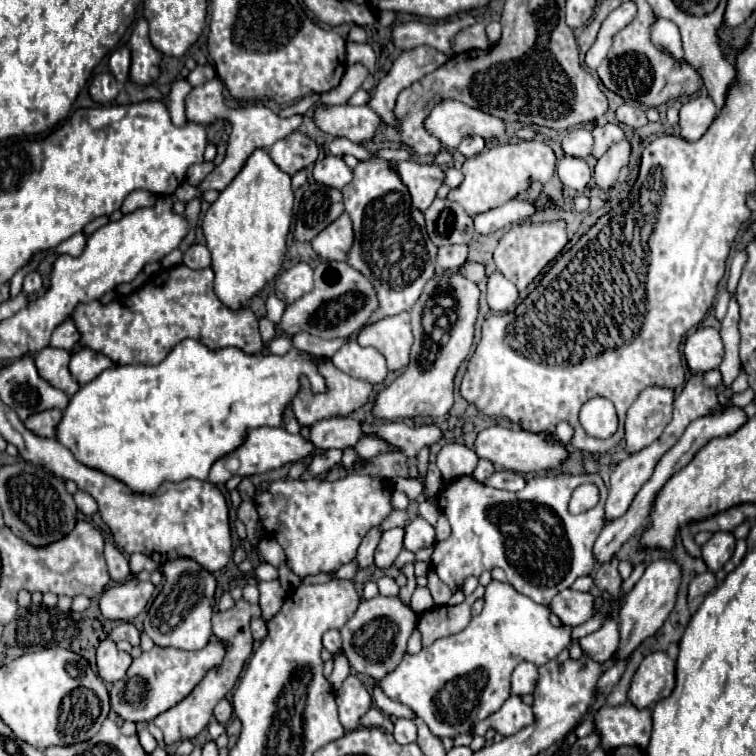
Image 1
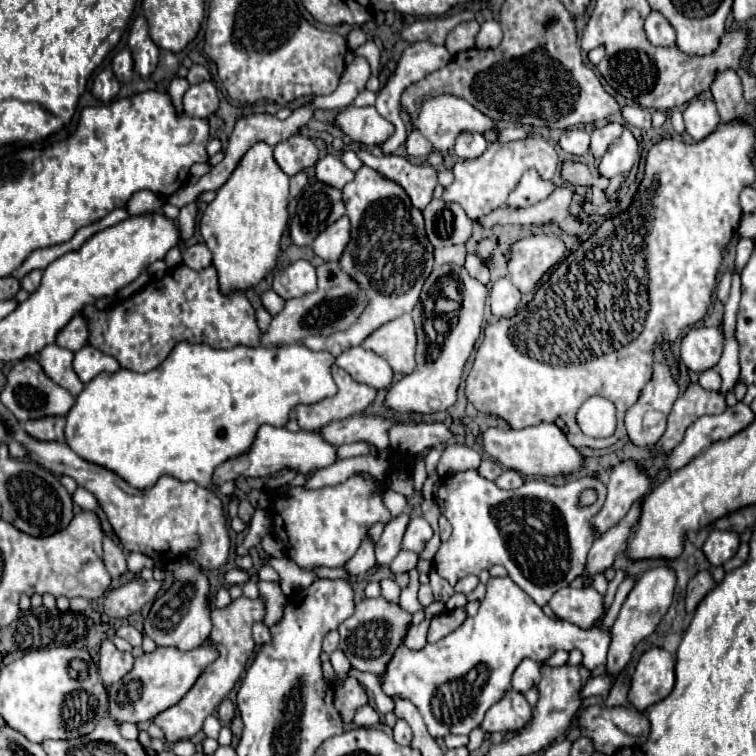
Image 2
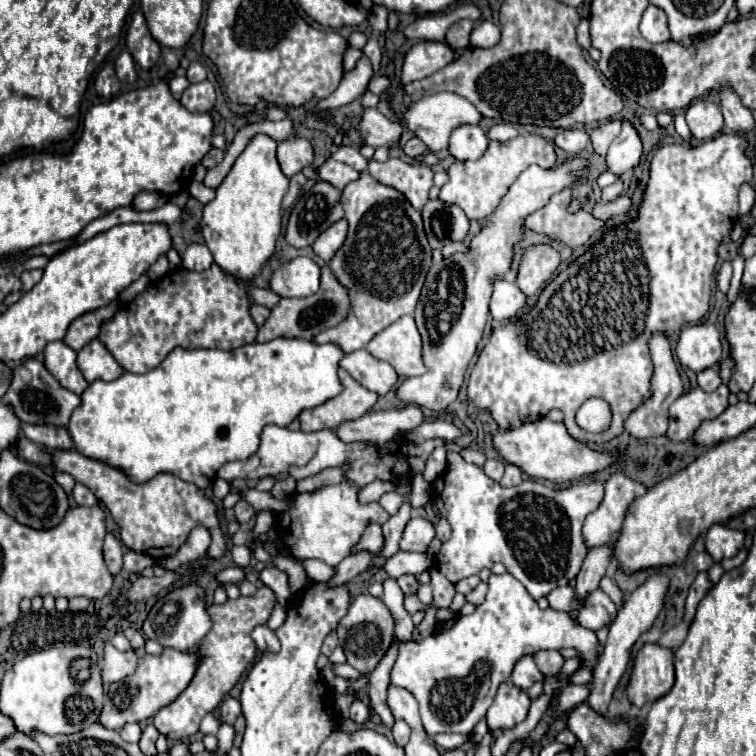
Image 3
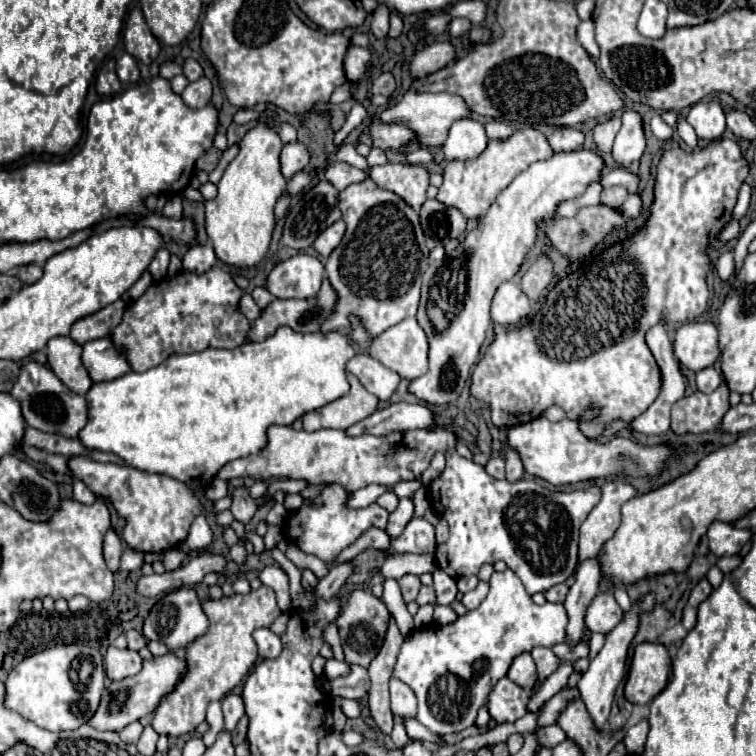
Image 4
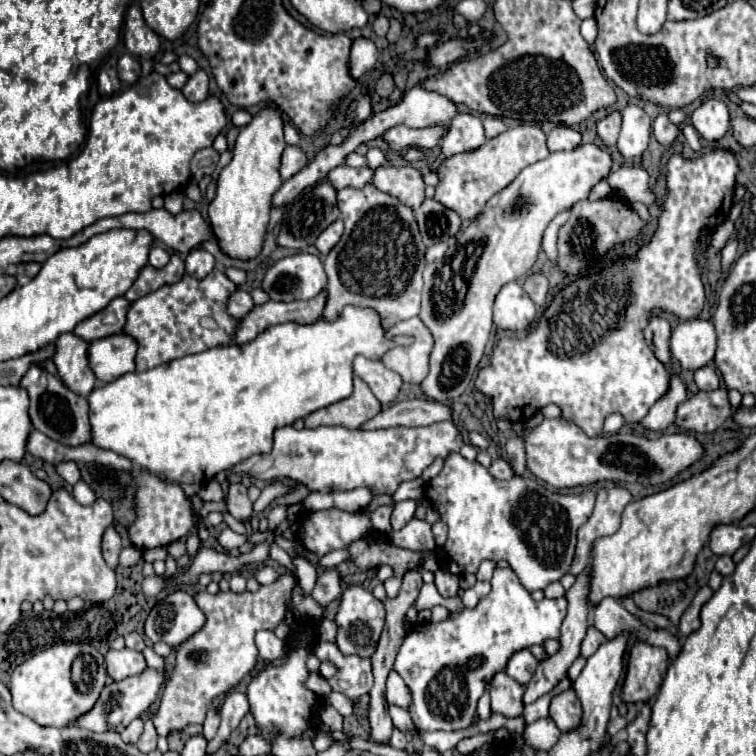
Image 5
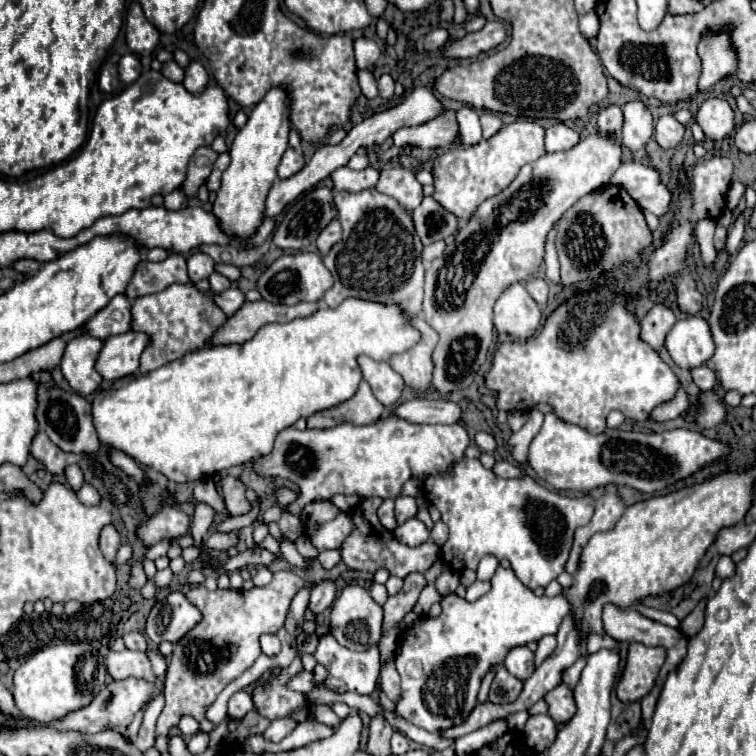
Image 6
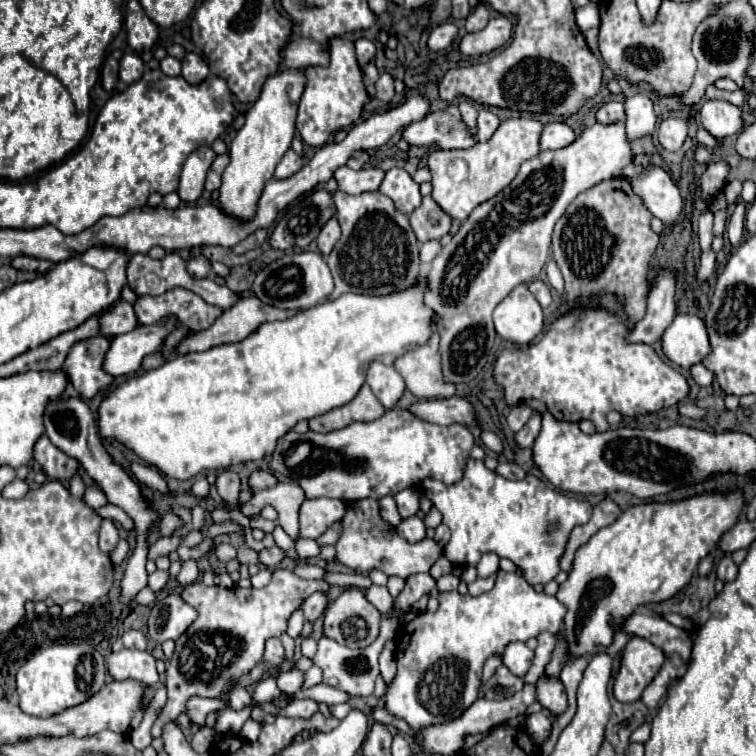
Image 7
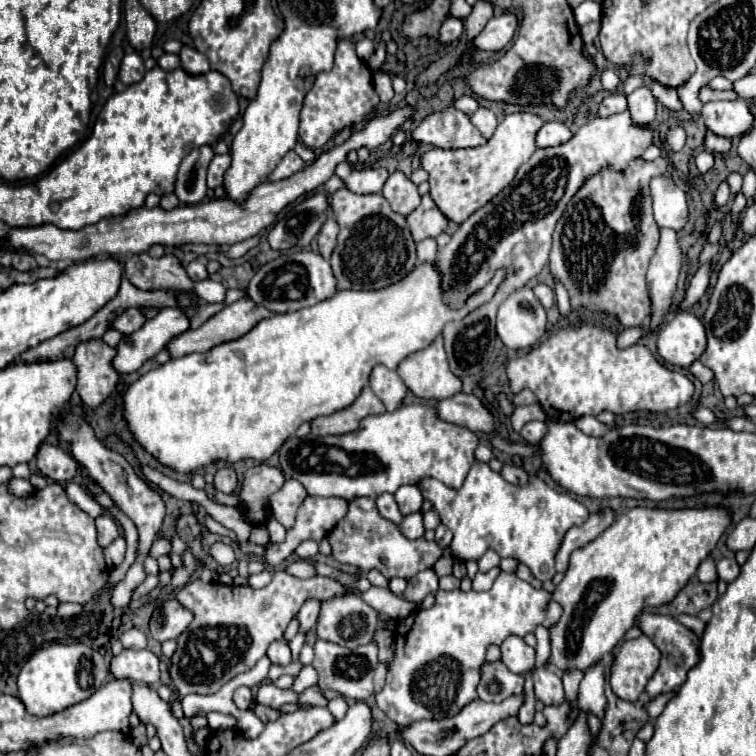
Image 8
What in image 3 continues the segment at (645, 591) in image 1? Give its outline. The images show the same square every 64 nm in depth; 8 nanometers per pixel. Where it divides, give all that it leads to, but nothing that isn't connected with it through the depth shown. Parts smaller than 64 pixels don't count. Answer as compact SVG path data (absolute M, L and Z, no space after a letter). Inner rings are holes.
M654 574L650 576L642 586L638 586L634 592L630 592L624 600L624 604L618 608L618 614L616 618L612 620L612 626L610 626L610 634L606 638L606 644L604 644L604 654L602 654L602 660L598 660L598 664L594 666L594 678L590 682L592 686L592 694L590 698L586 700L596 712L604 714L610 700L612 700L612 692L614 688L618 686L628 662L630 662L630 650L634 646L634 642L652 628L656 616L660 614L660 610L664 608L664 598L666 598L666 592L668 592L668 586L670 586L670 578L666 574Z

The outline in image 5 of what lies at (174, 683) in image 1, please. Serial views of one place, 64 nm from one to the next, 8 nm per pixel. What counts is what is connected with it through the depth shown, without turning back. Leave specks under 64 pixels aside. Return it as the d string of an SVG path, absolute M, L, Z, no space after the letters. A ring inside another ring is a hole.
M146 668L142 674L124 678L120 682L112 682L108 686L104 686L96 706L82 716L82 720L78 720L78 726L92 730L92 732L106 732L106 730L114 730L114 732L122 732L134 718L146 714L150 710L150 706L156 702L158 694L160 694L160 686L166 680L166 672L164 670L154 670L154 668Z

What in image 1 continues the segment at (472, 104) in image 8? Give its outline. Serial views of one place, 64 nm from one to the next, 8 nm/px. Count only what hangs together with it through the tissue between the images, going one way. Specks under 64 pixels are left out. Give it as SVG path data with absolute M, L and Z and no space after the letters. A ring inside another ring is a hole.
M470 136L470 138L466 138L466 140L462 140L462 144L458 146L458 152L462 154L462 156L466 156L466 158L470 158L470 156L476 156L476 154L480 154L482 150L484 150L484 140L480 138L480 136Z

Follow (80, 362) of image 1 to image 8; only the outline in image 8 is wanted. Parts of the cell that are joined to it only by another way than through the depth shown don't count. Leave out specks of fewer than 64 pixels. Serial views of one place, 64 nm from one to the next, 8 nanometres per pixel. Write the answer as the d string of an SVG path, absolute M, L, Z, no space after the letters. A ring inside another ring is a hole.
M164 308L154 320L132 334L126 334L118 346L112 366L118 374L136 372L146 360L154 358L174 336L186 332L190 326L188 316L180 308Z

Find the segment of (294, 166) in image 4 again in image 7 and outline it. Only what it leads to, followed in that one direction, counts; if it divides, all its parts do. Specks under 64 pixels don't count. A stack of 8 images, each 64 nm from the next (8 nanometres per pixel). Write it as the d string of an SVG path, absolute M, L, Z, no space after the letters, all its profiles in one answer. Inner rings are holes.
M288 150L288 152L282 156L280 164L276 166L276 174L274 174L274 178L288 178L288 176L296 174L302 166L304 166L302 156L298 156L294 150Z

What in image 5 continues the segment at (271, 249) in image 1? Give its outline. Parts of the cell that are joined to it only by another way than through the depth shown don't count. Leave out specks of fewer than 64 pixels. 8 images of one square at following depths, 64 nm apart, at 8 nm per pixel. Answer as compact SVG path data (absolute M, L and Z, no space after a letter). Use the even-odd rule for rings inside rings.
M276 106L264 108L258 116L254 116L254 120L248 126L244 126L240 130L240 136L238 136L236 146L234 146L234 158L220 172L216 198L208 204L208 222L210 222L212 234L214 234L220 250L226 256L238 258L238 260L252 260L260 254L260 250L264 246L268 220L270 220L272 196L282 186L282 178L280 178L278 168L280 168L280 156L282 156L284 148L286 148L286 142L284 142L284 134L282 134L282 118L280 118Z

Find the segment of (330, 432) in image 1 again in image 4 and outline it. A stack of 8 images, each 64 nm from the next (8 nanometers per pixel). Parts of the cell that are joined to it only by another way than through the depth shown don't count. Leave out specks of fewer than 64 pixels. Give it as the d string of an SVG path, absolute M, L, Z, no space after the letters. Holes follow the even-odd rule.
M390 404L382 410L376 410L368 418L346 428L346 436L388 436L392 432L418 430L432 424L432 412L424 404Z

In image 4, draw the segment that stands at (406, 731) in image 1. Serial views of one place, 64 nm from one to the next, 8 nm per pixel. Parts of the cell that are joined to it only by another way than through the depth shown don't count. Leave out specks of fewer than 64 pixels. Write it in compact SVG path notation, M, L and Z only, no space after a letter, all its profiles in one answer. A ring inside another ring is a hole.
M394 722L394 730L392 730L392 742L398 746L398 748L404 748L406 742L408 742L408 734L406 734L406 728L402 722Z

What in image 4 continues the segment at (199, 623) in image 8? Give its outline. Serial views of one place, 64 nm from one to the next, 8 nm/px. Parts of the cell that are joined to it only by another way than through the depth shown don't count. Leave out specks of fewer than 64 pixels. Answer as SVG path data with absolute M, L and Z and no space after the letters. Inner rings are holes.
M260 586L246 596L236 594L232 598L224 596L222 600L202 602L202 608L210 620L210 628L204 636L200 636L186 648L184 660L188 662L188 672L178 688L160 702L152 718L152 728L164 736L168 734L178 738L182 734L190 734L200 722L204 722L208 704L214 700L222 700L234 686L242 682L242 678L254 666L258 652L252 632L256 628L270 626L280 614L276 594L268 586Z

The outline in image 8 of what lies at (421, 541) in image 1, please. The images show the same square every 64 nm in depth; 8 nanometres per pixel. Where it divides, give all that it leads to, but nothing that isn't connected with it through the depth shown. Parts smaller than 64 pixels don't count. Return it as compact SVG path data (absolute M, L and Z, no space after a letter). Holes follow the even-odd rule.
M416 512L416 514L408 514L404 516L402 524L400 524L400 532L410 538L410 540L416 540L416 538L422 538L424 536L424 524L422 524L422 514Z

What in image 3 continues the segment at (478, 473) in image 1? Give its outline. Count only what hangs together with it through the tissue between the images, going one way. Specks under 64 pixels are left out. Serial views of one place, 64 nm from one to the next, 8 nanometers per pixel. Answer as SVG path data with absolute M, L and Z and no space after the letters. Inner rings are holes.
M486 460L484 466L482 466L482 470L484 470L484 474L488 478L492 478L492 480L498 482L502 478L502 474L504 474L504 462L502 460Z

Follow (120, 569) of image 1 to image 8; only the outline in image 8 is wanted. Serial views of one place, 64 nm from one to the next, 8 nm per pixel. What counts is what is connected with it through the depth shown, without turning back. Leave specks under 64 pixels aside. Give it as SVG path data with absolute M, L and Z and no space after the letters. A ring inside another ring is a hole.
M108 514L96 518L96 528L98 528L98 542L100 542L102 548L110 546L120 536L116 520L112 516L108 516Z

